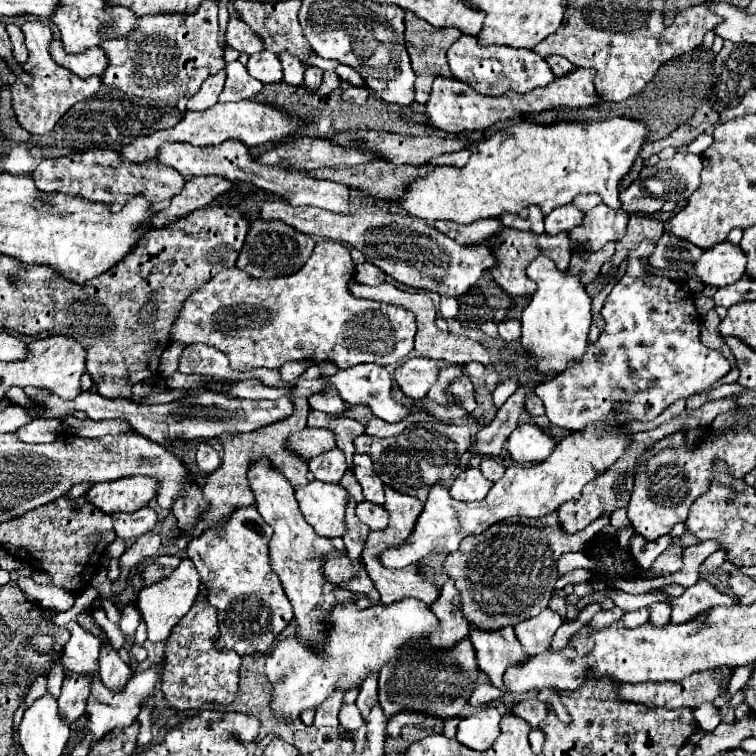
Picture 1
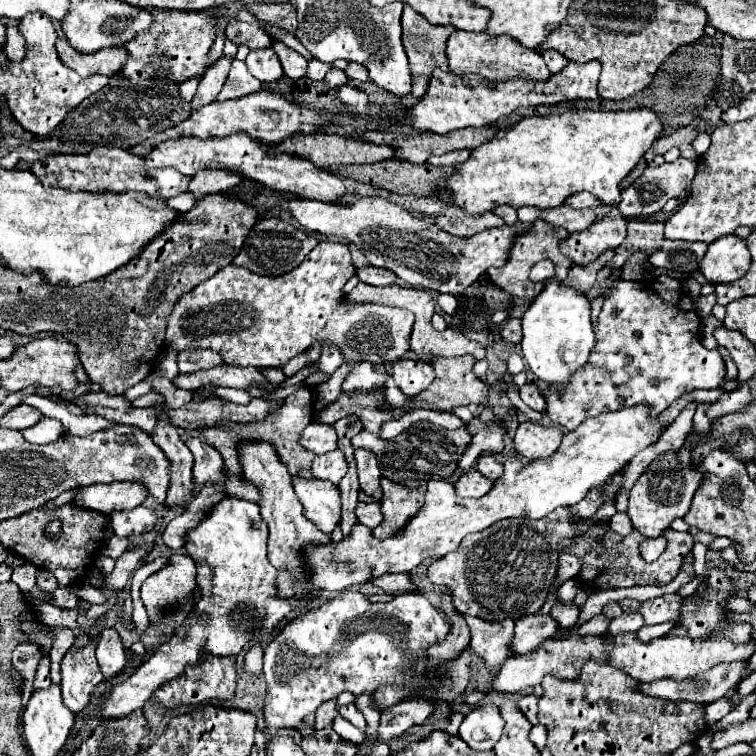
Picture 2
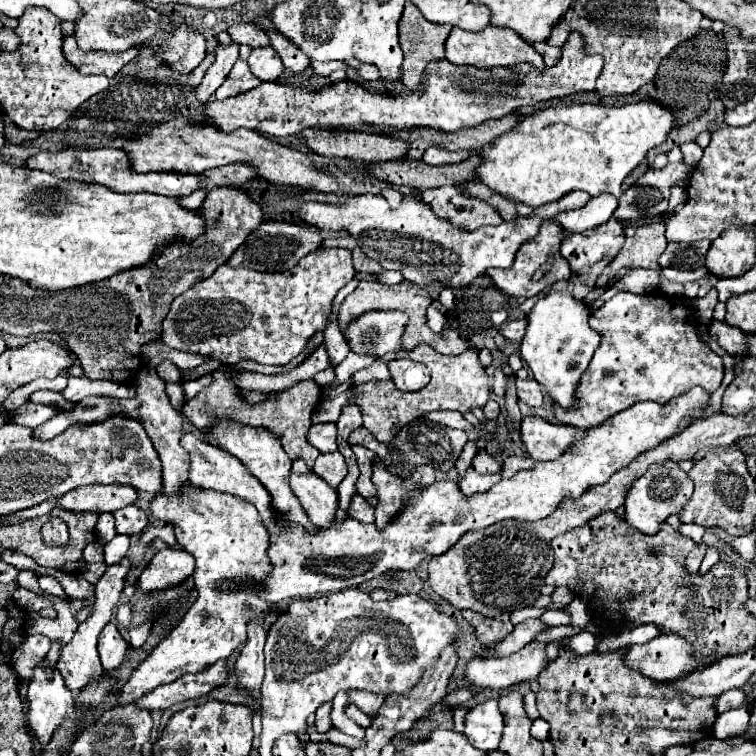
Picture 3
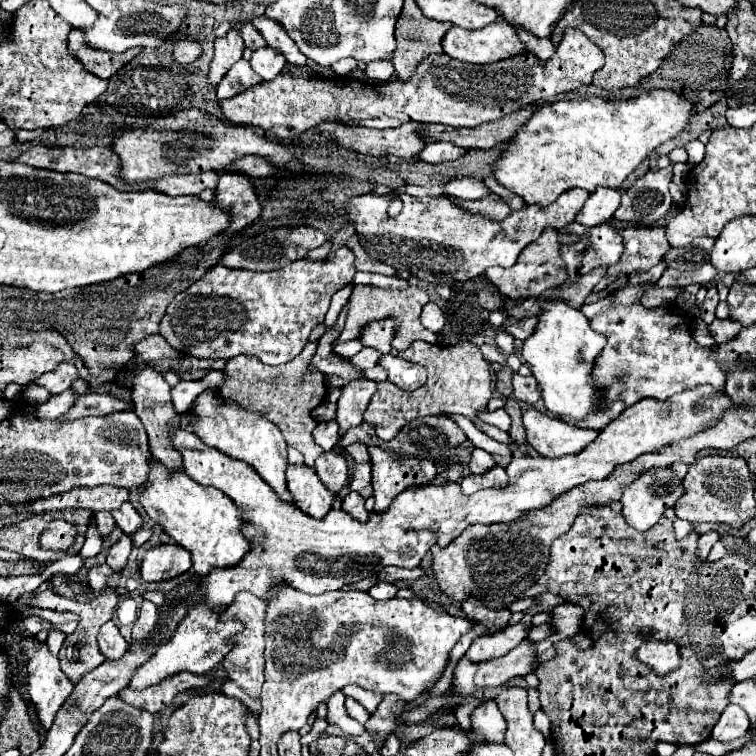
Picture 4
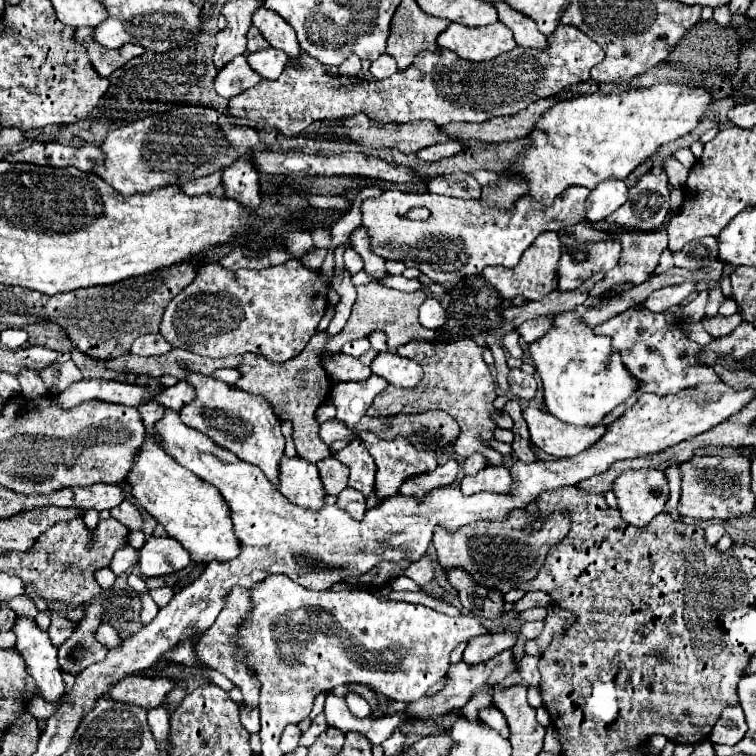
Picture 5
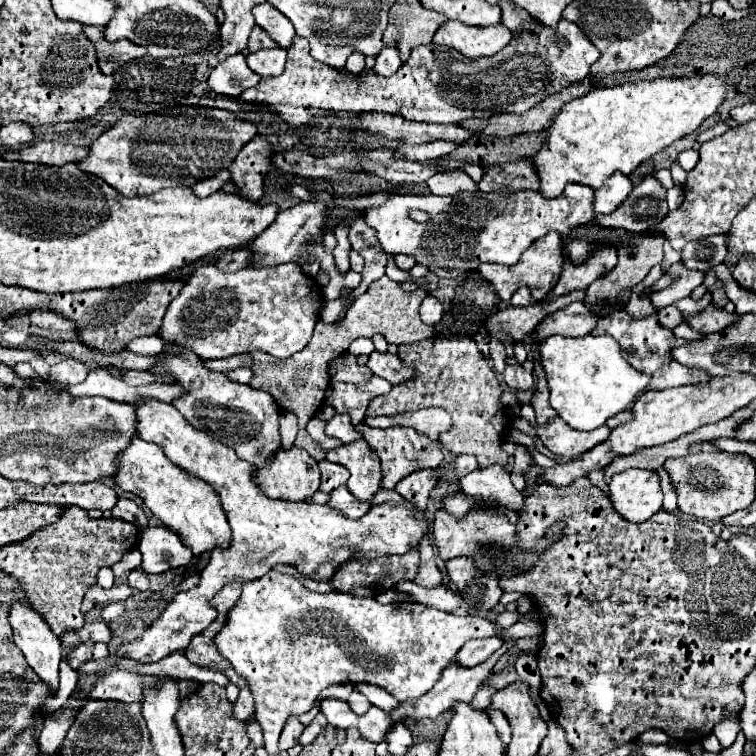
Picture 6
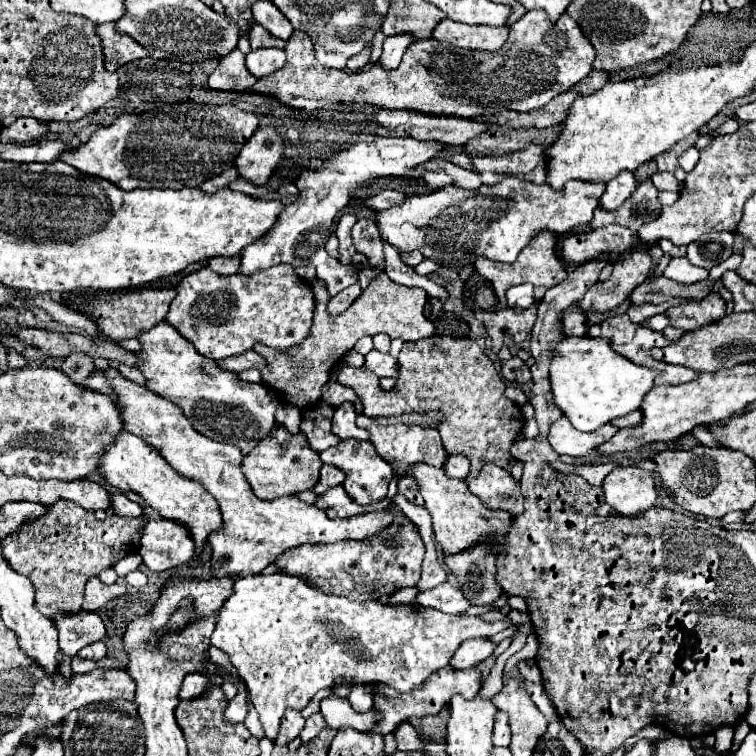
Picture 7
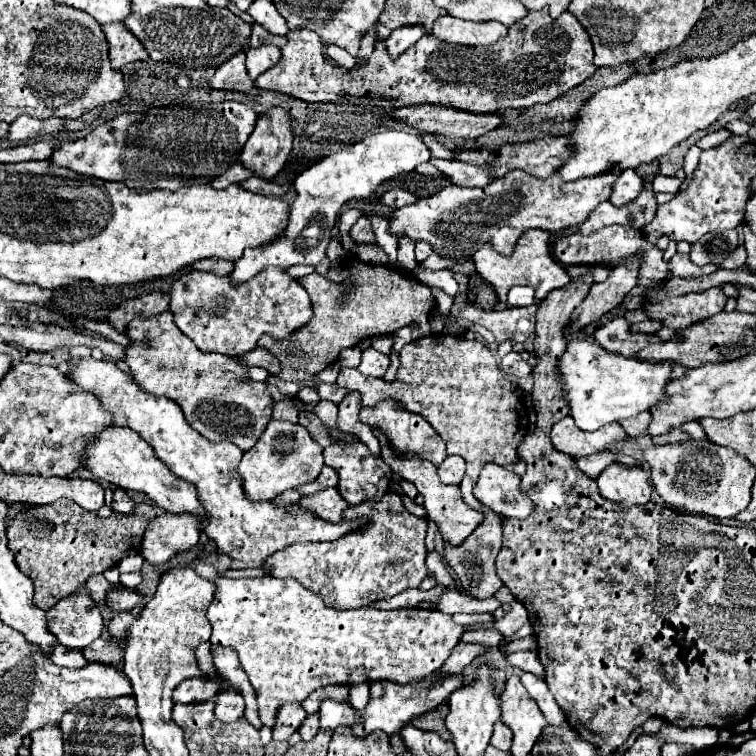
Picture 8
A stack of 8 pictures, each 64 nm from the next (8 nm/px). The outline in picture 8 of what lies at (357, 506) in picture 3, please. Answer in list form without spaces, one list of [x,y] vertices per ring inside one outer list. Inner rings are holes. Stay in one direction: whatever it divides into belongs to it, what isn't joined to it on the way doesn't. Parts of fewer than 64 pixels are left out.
[[[326,488],[312,496],[302,496],[296,504],[300,504],[302,508],[308,508],[310,512],[316,512],[316,516],[334,524],[340,522],[342,512],[348,506],[336,488]]]

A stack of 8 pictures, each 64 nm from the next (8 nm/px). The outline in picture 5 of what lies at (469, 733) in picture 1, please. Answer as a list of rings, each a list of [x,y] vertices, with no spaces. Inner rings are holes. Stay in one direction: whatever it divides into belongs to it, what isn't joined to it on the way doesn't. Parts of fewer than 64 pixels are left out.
[[[490,706],[490,708],[484,708],[484,710],[480,710],[480,720],[484,720],[488,726],[492,726],[494,730],[498,730],[498,734],[502,736],[502,738],[508,738],[510,736],[510,728],[508,728],[508,724],[506,724],[506,718],[504,718],[504,714],[498,710],[498,708],[494,708],[494,706]]]

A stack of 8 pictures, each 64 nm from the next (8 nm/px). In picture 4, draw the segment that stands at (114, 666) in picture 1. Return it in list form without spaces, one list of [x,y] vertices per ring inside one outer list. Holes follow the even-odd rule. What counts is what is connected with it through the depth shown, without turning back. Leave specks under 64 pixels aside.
[[[106,622],[100,628],[98,645],[106,658],[120,658],[128,648],[128,642],[122,638],[122,634],[114,622]]]

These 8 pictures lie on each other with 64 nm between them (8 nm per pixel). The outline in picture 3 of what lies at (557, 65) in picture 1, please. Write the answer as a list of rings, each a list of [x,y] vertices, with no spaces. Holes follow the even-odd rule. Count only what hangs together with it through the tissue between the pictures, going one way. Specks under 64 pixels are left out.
[[[536,42],[536,44],[532,44],[532,46],[536,48],[536,52],[540,52],[540,54],[542,54],[542,58],[544,58],[544,64],[546,64],[546,66],[552,66],[552,64],[560,58],[560,48],[550,46],[548,42]]]

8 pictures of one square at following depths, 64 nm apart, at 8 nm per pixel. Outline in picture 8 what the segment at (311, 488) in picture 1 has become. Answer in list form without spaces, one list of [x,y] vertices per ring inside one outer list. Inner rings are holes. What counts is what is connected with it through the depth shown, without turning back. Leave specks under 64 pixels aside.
[[[272,418],[254,448],[244,452],[238,464],[238,472],[242,476],[244,496],[248,496],[248,500],[272,500],[284,490],[316,480],[322,466],[322,450],[304,426]]]

